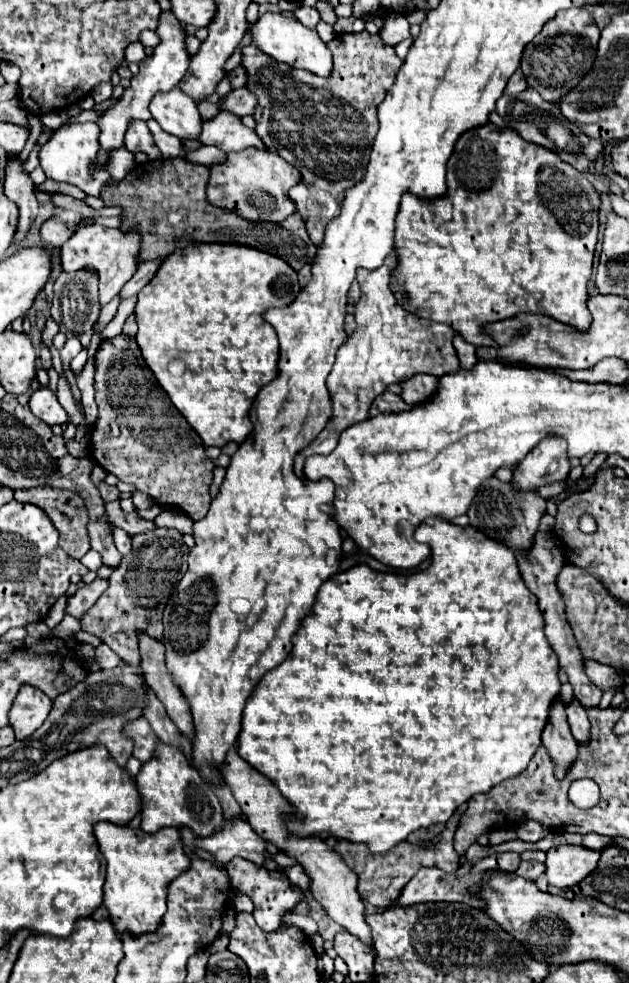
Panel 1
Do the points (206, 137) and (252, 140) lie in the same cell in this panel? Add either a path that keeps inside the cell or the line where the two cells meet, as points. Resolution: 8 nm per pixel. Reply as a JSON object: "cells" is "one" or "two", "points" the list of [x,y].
{"cells":"one","points":[[235,128]]}

